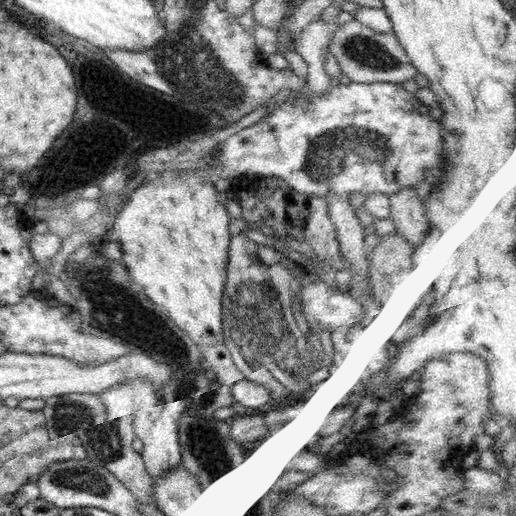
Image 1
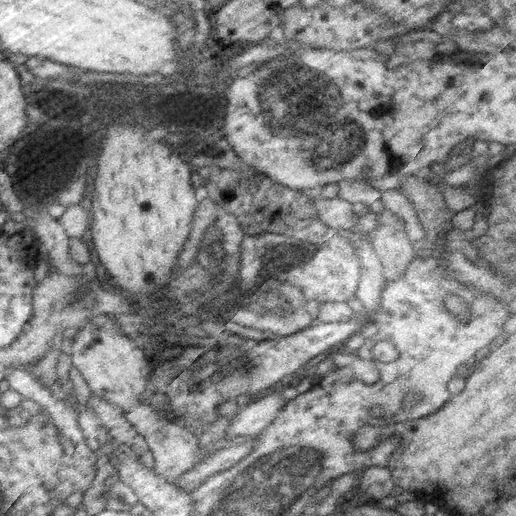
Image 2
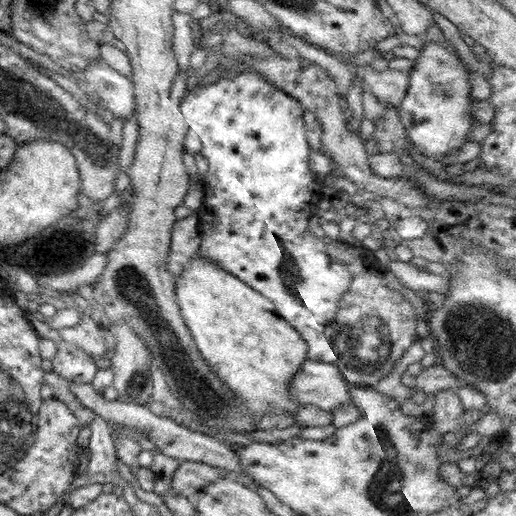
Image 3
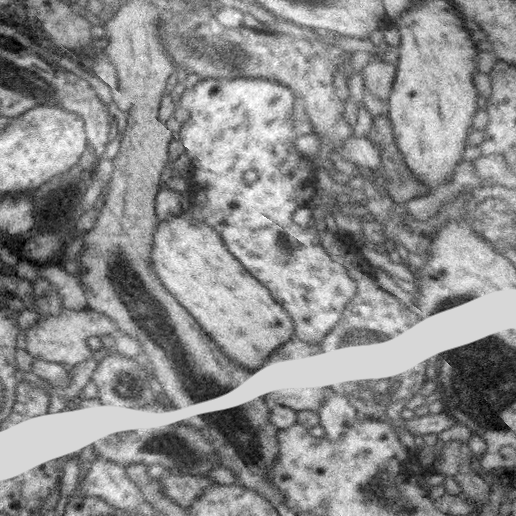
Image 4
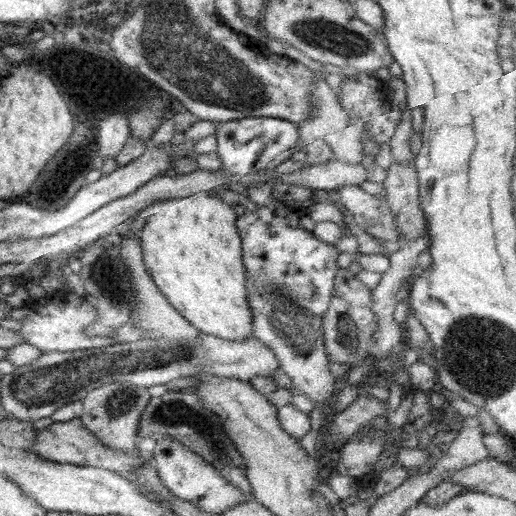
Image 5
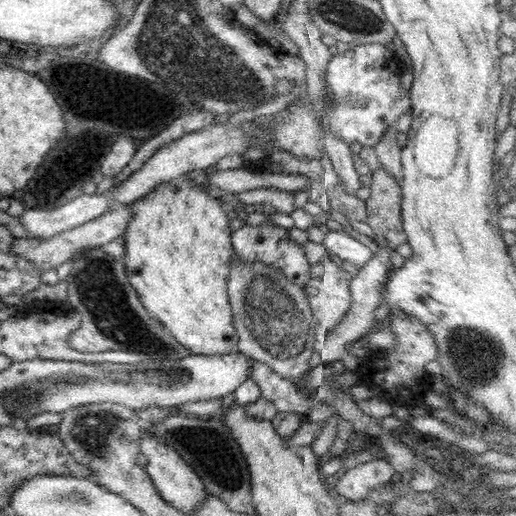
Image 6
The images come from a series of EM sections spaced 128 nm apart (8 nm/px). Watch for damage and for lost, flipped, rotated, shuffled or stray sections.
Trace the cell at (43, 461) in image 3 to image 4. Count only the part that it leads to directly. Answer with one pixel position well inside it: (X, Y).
(24, 488)

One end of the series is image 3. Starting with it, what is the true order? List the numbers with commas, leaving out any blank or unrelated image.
3, 4, 5, 6, 1, 2

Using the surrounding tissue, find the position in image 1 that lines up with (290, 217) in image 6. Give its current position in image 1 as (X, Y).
(291, 248)

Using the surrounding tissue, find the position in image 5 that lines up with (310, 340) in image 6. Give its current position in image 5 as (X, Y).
(322, 338)

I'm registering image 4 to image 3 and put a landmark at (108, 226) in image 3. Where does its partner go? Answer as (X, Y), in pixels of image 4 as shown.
(102, 193)

